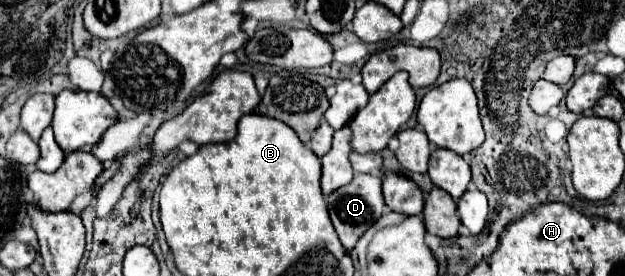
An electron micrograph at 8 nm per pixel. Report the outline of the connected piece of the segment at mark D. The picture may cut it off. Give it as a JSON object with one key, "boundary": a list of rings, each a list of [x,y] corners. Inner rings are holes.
{"boundary":[[[355,175],[349,185],[333,191],[327,197],[327,205],[329,205],[331,223],[341,239],[341,245],[345,247],[345,251],[351,251],[355,247],[357,239],[381,217],[381,213],[385,209],[385,201],[381,195],[381,179],[373,177],[373,175]]]}

